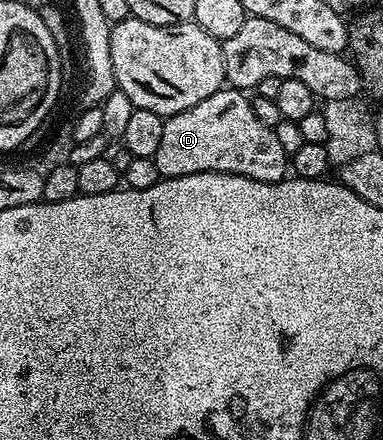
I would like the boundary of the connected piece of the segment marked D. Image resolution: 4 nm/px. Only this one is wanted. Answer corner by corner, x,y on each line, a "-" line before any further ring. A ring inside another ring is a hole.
241,89
216,91
211,93
211,97
203,97
199,105
191,105
191,109
183,109
168,116
163,125
161,144
159,149
155,149
153,160
161,176
167,179
214,171
251,177
255,181
277,183
287,175
287,156
283,153
283,145
279,145
279,137
275,137
272,127
263,125
263,121
255,117
252,98

